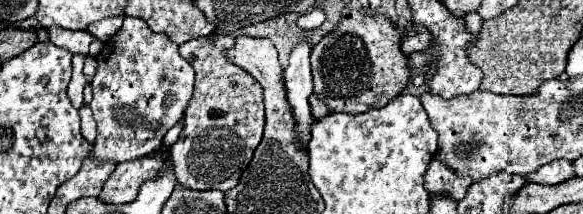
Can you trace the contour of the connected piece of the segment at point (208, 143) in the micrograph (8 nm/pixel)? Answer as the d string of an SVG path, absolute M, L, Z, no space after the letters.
M212 35L180 45L180 55L196 71L196 85L184 113L184 129L170 147L170 159L174 163L176 179L188 189L228 191L236 187L254 149L262 141L262 87L250 73L226 59L226 51L234 47L234 41L236 39L230 35Z

